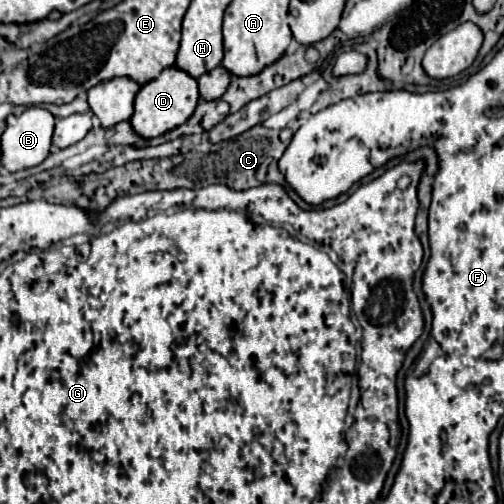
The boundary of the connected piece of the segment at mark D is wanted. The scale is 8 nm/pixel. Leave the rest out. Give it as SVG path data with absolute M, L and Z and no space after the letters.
M165 68L155 80L141 86L137 98L135 98L135 112L131 116L131 124L135 132L143 138L155 138L165 134L167 130L173 130L175 126L181 126L191 118L195 112L195 106L199 102L199 84L197 80L187 74L181 68Z

